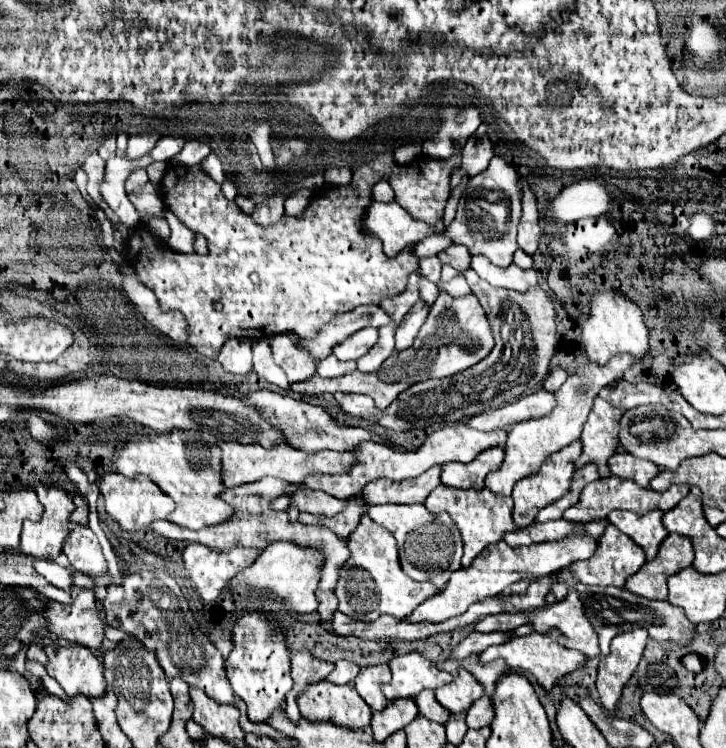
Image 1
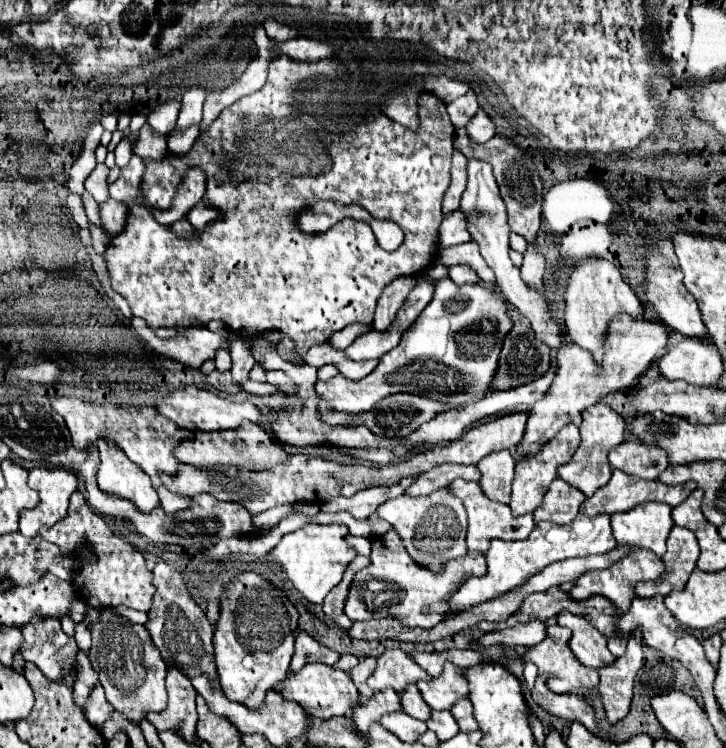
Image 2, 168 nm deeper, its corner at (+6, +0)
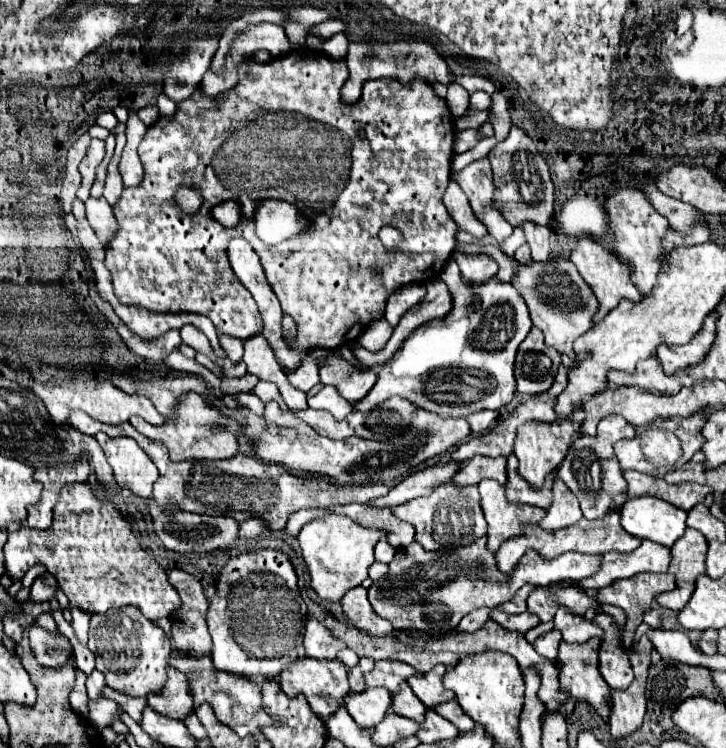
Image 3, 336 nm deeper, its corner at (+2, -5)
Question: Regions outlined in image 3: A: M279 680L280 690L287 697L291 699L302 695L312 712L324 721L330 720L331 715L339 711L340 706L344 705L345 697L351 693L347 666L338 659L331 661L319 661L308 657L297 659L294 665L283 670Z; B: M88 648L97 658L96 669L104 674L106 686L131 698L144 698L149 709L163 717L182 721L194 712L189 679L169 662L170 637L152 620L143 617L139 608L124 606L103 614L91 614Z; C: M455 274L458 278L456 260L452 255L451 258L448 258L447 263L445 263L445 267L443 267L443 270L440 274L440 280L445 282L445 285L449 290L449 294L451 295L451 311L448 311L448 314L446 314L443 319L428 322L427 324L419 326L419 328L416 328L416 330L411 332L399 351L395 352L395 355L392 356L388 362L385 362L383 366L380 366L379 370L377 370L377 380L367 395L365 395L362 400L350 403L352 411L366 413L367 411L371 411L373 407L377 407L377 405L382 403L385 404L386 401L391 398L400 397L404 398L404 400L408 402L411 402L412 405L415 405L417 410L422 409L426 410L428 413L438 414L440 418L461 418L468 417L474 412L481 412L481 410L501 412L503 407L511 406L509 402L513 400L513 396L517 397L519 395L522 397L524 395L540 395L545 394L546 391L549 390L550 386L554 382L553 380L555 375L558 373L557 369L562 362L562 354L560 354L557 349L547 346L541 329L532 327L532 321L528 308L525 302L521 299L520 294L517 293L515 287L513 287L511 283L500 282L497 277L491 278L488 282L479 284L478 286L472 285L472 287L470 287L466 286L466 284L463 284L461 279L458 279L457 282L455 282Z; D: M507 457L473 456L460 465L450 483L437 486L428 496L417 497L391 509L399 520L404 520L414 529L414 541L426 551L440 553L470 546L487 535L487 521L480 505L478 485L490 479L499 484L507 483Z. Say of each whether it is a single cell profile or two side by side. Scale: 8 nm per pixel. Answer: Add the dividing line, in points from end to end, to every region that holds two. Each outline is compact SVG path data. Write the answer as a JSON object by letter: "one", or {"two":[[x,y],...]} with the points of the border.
{"A":"one","B":{"two":[[170,665],[166,669],[167,678],[161,692],[150,694],[145,698]]},"C":{"two":[[532,327],[518,345],[514,357],[513,377],[518,394]]},"D":{"two":[[450,483],[456,485],[477,485]]}}

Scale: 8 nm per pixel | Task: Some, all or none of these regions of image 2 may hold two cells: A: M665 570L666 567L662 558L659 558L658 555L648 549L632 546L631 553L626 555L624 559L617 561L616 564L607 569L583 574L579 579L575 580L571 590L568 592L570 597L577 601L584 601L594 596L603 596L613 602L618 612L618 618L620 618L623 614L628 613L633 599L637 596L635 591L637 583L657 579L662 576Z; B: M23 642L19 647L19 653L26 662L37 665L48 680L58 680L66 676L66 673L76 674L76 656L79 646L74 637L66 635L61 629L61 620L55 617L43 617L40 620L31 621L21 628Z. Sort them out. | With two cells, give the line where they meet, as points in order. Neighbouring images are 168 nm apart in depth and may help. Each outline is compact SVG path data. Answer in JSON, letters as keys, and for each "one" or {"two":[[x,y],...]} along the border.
{"A":"one","B":"one"}

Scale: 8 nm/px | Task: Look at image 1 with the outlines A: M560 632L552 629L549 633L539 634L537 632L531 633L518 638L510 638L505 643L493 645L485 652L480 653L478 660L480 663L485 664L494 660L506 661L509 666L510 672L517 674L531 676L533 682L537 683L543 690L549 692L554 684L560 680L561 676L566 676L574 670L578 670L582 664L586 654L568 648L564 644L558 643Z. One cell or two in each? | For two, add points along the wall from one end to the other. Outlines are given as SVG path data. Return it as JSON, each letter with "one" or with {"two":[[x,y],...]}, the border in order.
{"A":"one"}

